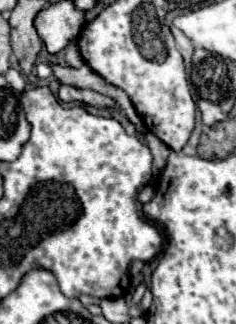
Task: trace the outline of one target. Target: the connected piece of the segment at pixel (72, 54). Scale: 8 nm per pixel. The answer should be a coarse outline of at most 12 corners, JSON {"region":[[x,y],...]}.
{"region":[[76,41],[66,49],[66,65],[82,67]]}

